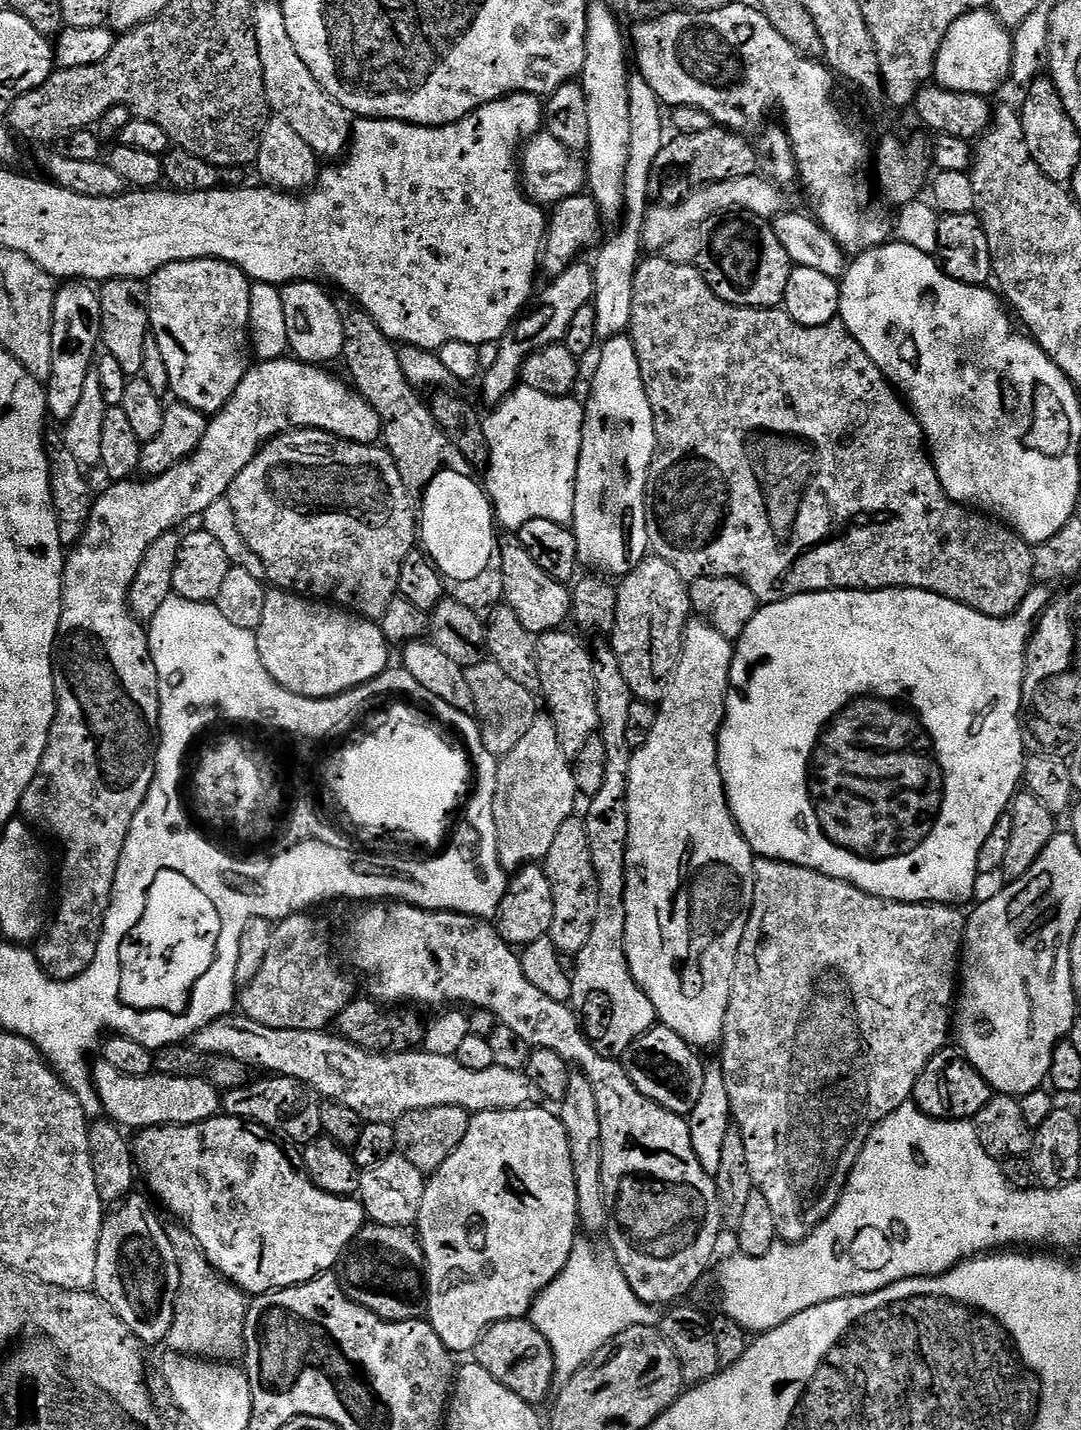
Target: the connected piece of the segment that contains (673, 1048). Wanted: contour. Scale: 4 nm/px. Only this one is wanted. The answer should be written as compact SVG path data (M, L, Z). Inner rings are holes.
M657 1026L646 1034L642 1034L642 1038L638 1038L624 1051L622 1063L630 1082L642 1095L650 1098L655 1104L662 1106L666 1110L687 1117L688 1113L694 1110L694 1105L698 1103L698 1097L702 1094L705 1061L700 1060L700 1056L701 1053L693 1048L691 1044L687 1044L681 1036L674 1034L674 1030Z

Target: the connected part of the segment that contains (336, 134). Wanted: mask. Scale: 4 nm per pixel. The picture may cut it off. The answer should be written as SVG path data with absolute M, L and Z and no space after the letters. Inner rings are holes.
M279 3L260 4L254 8L254 27L256 41L260 47L264 85L268 95L268 107L279 119L285 120L298 135L314 150L317 157L345 155L352 139L353 121L349 113L306 70L306 62L298 58L298 50L294 50L294 42L290 42L290 34L286 31L284 9Z

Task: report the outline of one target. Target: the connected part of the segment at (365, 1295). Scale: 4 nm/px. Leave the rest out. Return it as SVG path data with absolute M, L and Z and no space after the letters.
M371 1222L365 1223L361 1228L360 1233L352 1239L349 1244L347 1252L342 1257L342 1269L344 1273L339 1273L338 1279L341 1284L351 1288L351 1297L354 1302L358 1302L363 1308L369 1308L374 1314L378 1314L383 1320L418 1320L421 1319L422 1313L426 1308L426 1269L424 1267L424 1250L420 1246L420 1237L411 1227L399 1228L398 1226L382 1226L381 1224L374 1224Z

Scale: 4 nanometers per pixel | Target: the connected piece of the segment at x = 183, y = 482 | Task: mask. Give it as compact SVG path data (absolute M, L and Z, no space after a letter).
M297 358L261 360L253 363L249 367L248 373L242 378L238 390L234 390L230 402L226 402L226 406L222 406L222 410L209 419L206 438L202 438L198 450L194 450L194 454L190 454L181 464L175 464L170 470L163 472L161 476L131 478L112 483L105 493L93 499L90 518L86 522L86 530L80 541L67 553L64 561L64 585L62 586L62 618L58 622L56 645L52 651L52 669L54 670L54 686L56 687L56 717L48 735L46 750L42 754L42 762L38 766L38 774L34 774L34 782L30 782L30 786L26 786L26 794L20 803L23 819L29 825L39 829L41 833L49 832L50 835L57 836L61 846L64 847L64 861L60 864L60 901L57 904L55 901L54 904L56 917L53 920L51 917L46 931L41 935L34 948L40 969L53 980L72 980L75 976L81 976L90 966L90 962L94 962L94 954L98 954L98 942L104 933L104 919L112 901L114 882L118 874L122 850L126 846L128 831L150 790L152 779L156 773L156 749L160 726L160 683L158 682L158 670L152 661L152 651L148 648L148 634L145 625L132 615L132 607L128 604L128 591L134 582L134 574L138 574L138 566L142 562L146 550L150 550L152 543L163 532L173 531L177 526L180 526L176 524L190 519L191 516L203 517L206 509L212 506L214 502L225 499L228 494L228 487L234 482L234 478L238 478L238 474L242 474L242 470L246 470L246 466L260 453L260 449L275 436L298 428L317 428L319 432L329 432L331 436L340 436L355 444L376 444L381 439L380 419L375 410L366 402L366 398L361 396L351 383L345 382L343 384L342 381L335 380L330 373L323 372L324 370L323 367L304 363Z

